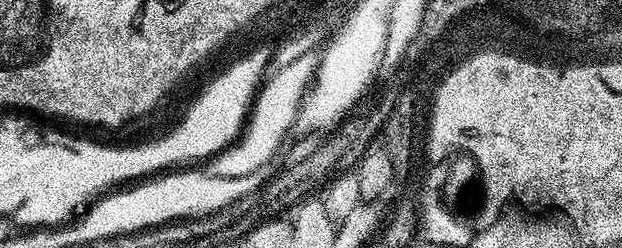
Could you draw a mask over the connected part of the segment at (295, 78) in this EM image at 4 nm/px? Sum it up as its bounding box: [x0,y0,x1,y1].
[216,52,319,175]

